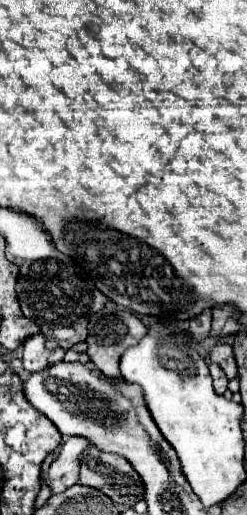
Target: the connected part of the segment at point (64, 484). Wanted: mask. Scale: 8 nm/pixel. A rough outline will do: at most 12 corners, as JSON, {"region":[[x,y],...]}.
{"region":[[65,438],[43,482],[53,492],[77,484],[79,462],[91,442]]}

